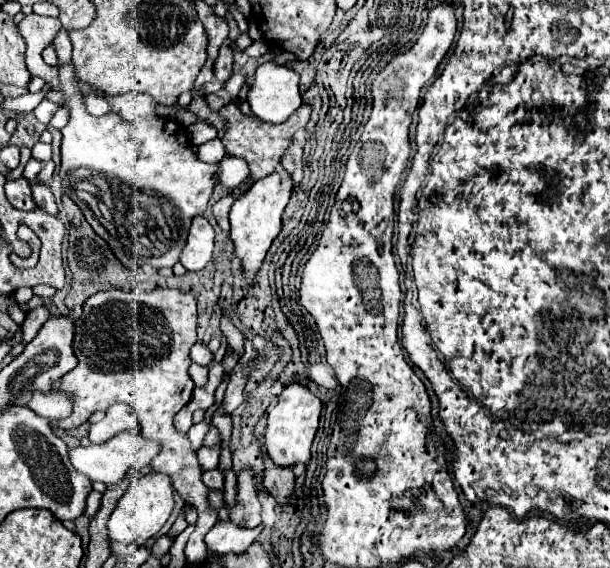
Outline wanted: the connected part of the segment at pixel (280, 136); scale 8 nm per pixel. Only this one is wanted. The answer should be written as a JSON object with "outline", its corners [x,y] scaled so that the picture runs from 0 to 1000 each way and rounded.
{"outline":[[[369,183],[359,201],[372,211],[375,218],[375,232],[366,246],[366,257],[369,264],[379,271],[379,275],[392,275],[392,278],[402,278],[408,296],[411,296],[411,306],[418,310],[418,317],[431,313],[434,306],[444,306],[448,299],[457,296],[457,285],[461,285],[461,275],[464,268],[470,264],[474,250],[477,250],[477,239],[490,229],[490,225],[500,225],[500,218],[507,215],[507,201],[510,201],[510,190],[503,183],[497,183],[490,194],[484,194],[470,215],[464,218],[438,218],[438,215],[428,215],[421,208],[408,208],[402,204],[389,183]]]}

